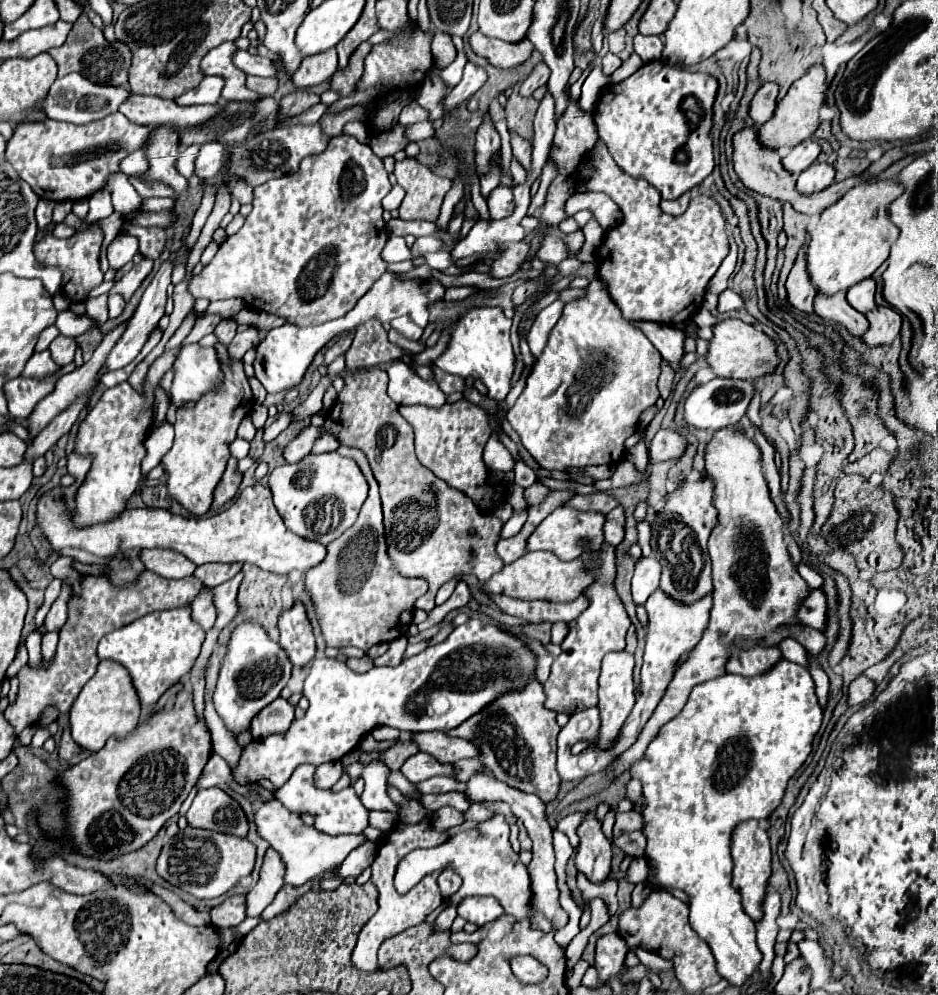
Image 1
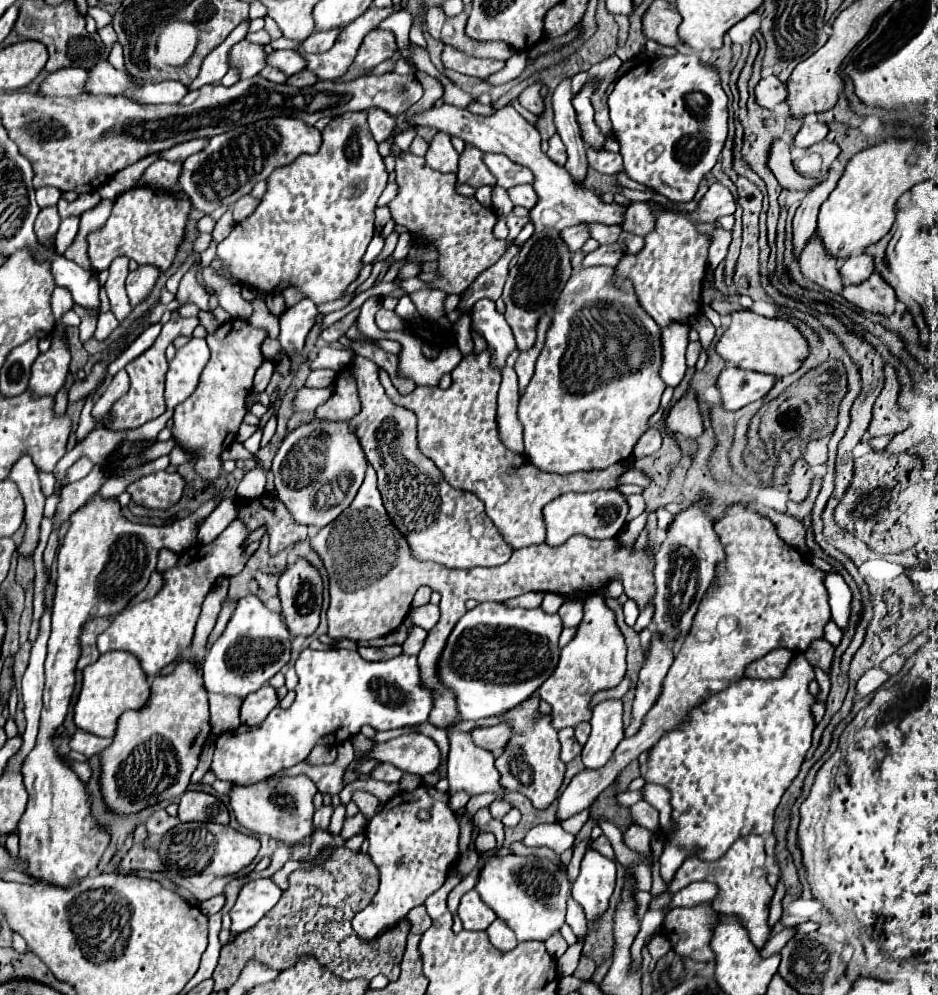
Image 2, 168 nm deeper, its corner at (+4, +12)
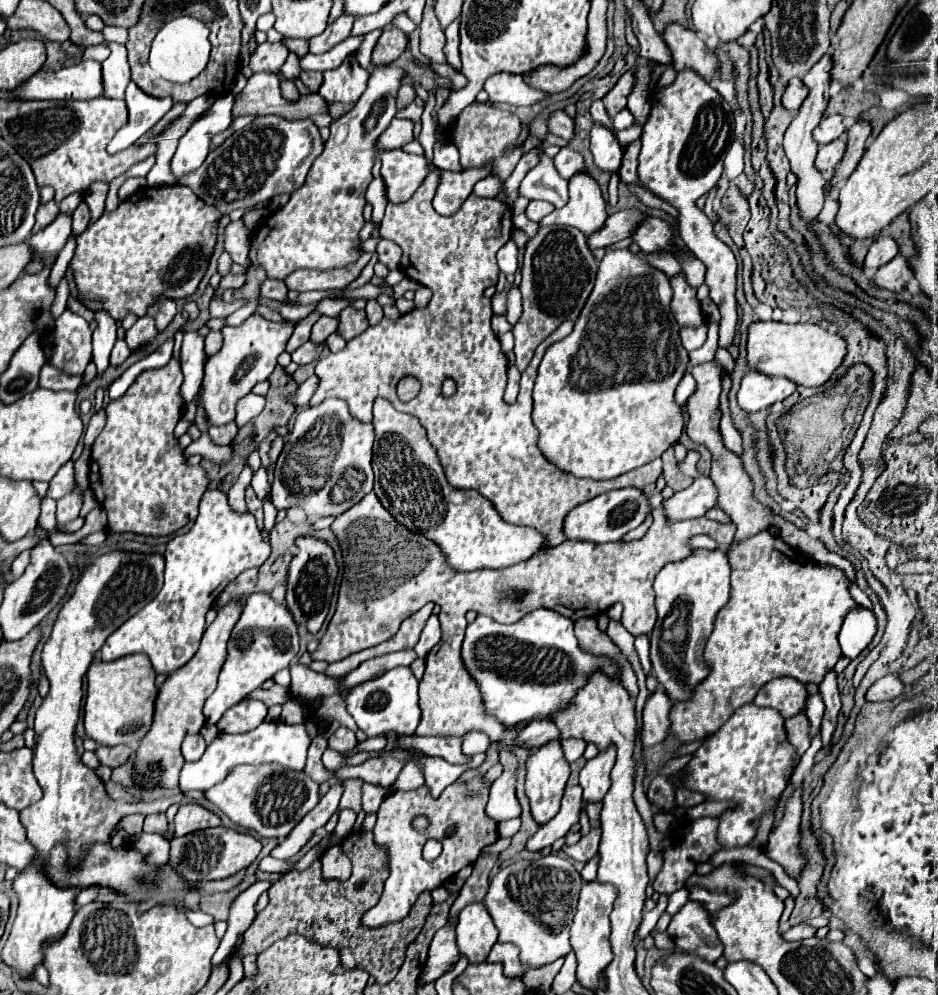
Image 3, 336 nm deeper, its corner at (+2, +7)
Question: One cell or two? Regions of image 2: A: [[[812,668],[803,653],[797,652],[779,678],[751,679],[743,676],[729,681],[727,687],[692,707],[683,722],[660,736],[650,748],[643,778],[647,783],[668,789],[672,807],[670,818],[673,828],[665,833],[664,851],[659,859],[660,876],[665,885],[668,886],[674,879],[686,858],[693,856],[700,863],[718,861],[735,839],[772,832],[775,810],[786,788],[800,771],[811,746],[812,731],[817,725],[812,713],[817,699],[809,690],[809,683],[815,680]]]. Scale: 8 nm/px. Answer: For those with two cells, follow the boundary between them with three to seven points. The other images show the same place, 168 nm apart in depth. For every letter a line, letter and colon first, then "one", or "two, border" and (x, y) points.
A: one

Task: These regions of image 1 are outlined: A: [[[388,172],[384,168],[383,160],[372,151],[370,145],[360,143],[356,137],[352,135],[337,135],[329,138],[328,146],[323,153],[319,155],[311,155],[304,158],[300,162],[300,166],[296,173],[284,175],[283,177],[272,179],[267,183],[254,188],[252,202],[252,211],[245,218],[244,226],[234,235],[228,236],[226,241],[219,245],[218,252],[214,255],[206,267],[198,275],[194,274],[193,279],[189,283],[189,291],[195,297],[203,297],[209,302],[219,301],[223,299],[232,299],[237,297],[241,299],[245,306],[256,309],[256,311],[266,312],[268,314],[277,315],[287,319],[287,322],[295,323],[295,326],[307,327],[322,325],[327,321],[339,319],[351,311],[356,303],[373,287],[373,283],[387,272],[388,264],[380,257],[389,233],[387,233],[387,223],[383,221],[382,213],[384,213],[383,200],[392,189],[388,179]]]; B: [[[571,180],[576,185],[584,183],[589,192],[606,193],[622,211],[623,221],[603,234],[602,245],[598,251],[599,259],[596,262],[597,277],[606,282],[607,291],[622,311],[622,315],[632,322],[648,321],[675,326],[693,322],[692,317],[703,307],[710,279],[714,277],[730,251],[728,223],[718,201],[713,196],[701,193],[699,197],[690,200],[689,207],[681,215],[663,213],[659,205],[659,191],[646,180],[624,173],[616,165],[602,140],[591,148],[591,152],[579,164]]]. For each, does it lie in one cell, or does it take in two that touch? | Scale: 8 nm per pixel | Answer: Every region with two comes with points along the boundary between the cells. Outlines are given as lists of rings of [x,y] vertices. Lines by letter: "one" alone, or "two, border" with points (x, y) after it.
A: one
B: one

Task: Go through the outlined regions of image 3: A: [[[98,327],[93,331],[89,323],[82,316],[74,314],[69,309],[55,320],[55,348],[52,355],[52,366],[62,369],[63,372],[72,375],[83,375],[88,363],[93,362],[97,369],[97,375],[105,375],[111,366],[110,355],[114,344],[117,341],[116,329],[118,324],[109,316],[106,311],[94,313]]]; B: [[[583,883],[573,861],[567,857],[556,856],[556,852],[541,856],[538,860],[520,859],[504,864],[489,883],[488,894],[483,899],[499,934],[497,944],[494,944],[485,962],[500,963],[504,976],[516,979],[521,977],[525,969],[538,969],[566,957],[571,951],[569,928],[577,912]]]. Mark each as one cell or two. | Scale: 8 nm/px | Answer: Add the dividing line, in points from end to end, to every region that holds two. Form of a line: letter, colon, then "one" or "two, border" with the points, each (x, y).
A: two, border (93, 331), (91, 337), (91, 361)
B: two, border (497, 943), (511, 942), (518, 951), (519, 962), (525, 968)

